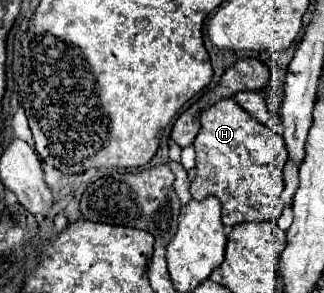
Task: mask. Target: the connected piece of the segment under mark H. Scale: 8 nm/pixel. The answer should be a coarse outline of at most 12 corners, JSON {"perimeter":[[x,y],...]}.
{"perimeter":[[233,97],[201,113],[195,201],[281,215],[285,141]]}

